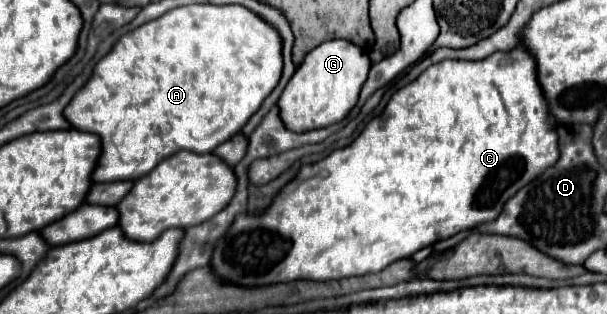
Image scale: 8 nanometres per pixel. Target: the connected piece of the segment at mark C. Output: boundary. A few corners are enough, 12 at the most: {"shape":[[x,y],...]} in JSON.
{"shape":[[445,59],[211,267],[377,273],[559,157],[537,61]]}

